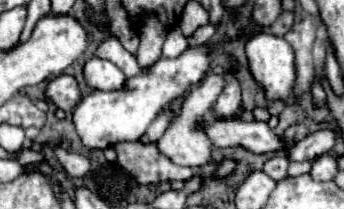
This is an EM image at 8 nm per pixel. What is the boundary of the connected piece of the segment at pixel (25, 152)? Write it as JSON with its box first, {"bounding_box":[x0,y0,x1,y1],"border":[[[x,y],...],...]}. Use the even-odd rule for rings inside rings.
{"bounding_box":[16,148,44,164],"border":[[[22,148],[22,150],[18,152],[16,160],[22,162],[22,164],[30,164],[30,162],[36,162],[36,160],[38,160],[38,162],[44,160],[44,156],[38,154],[38,152],[34,152],[34,150],[30,150],[30,148]]]}

